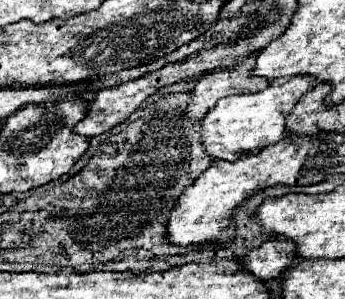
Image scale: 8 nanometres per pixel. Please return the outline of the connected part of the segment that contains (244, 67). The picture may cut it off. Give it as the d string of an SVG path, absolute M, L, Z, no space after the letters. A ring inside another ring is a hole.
M256 54L250 56L250 60L244 60L238 64L238 68L218 68L218 72L208 72L192 90L192 100L188 104L186 114L192 120L204 118L214 104L232 94L248 94L248 92L262 92L272 82L264 80L260 76L254 76Z

